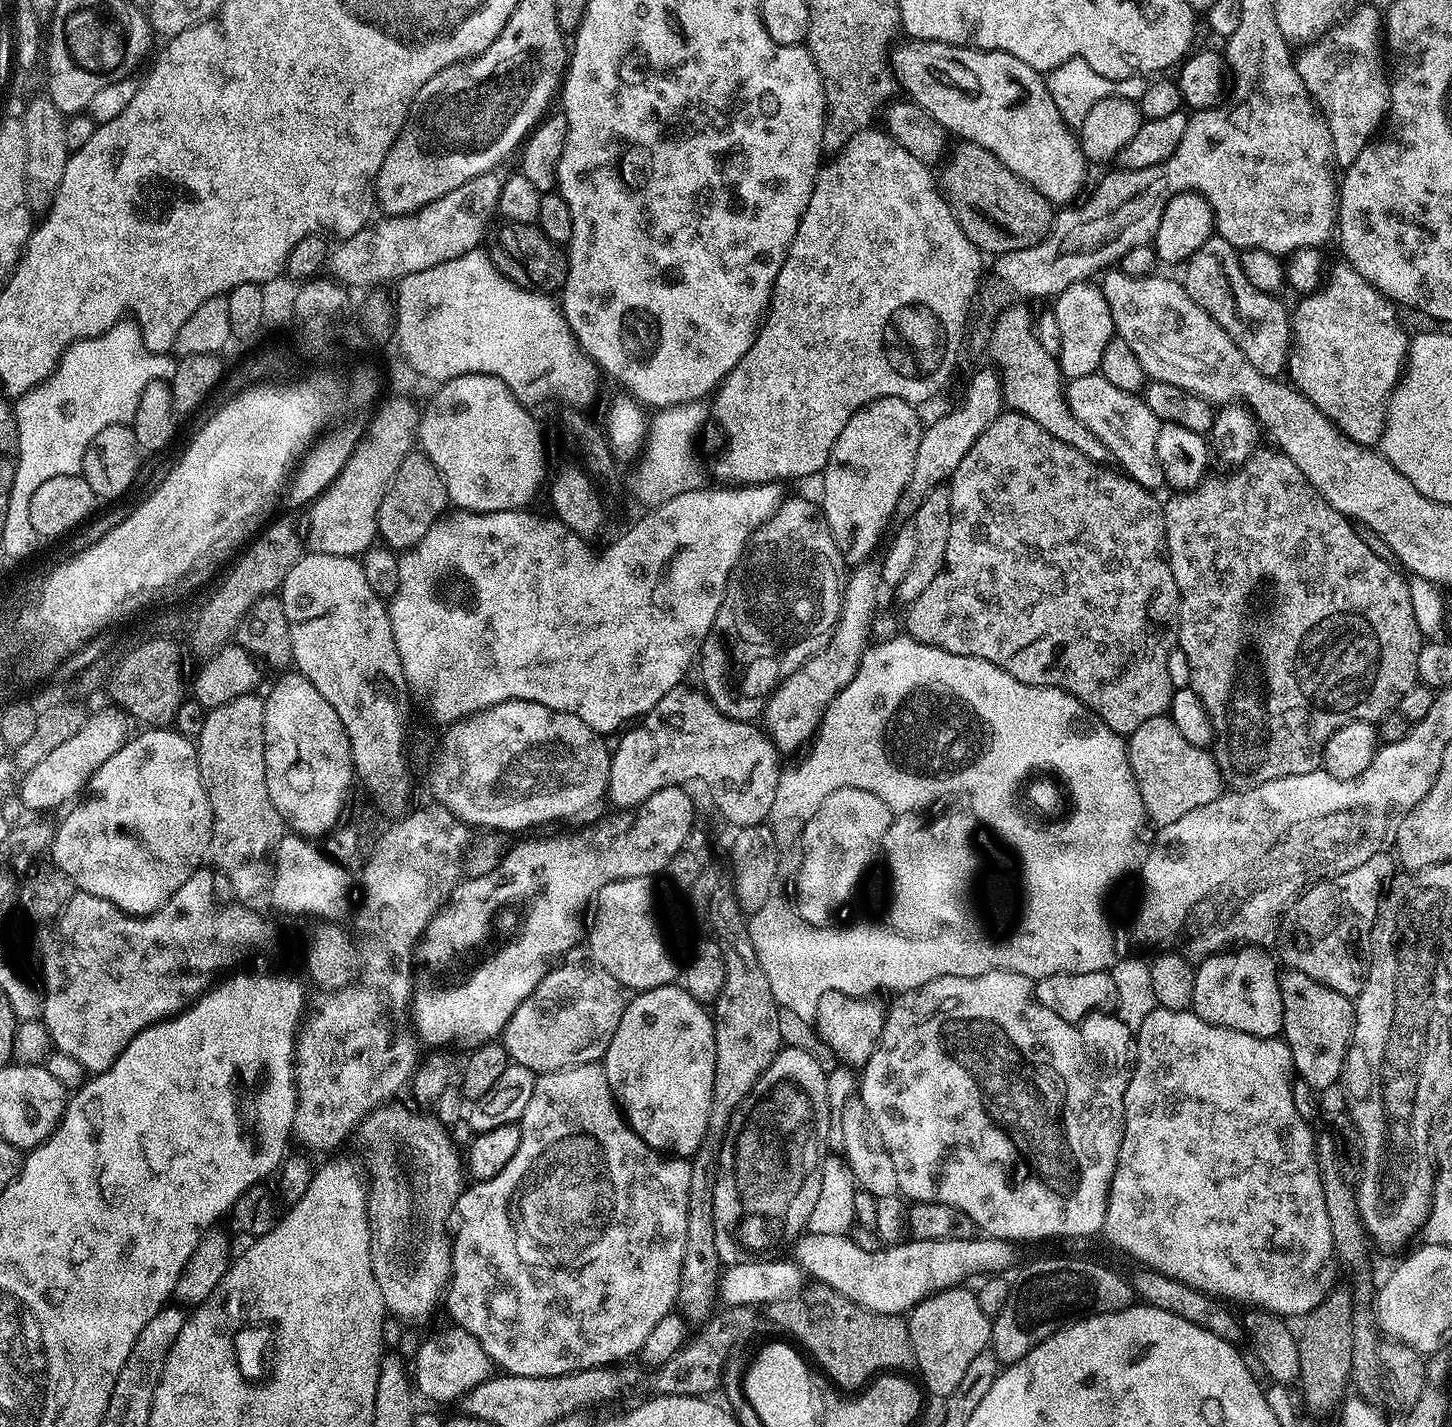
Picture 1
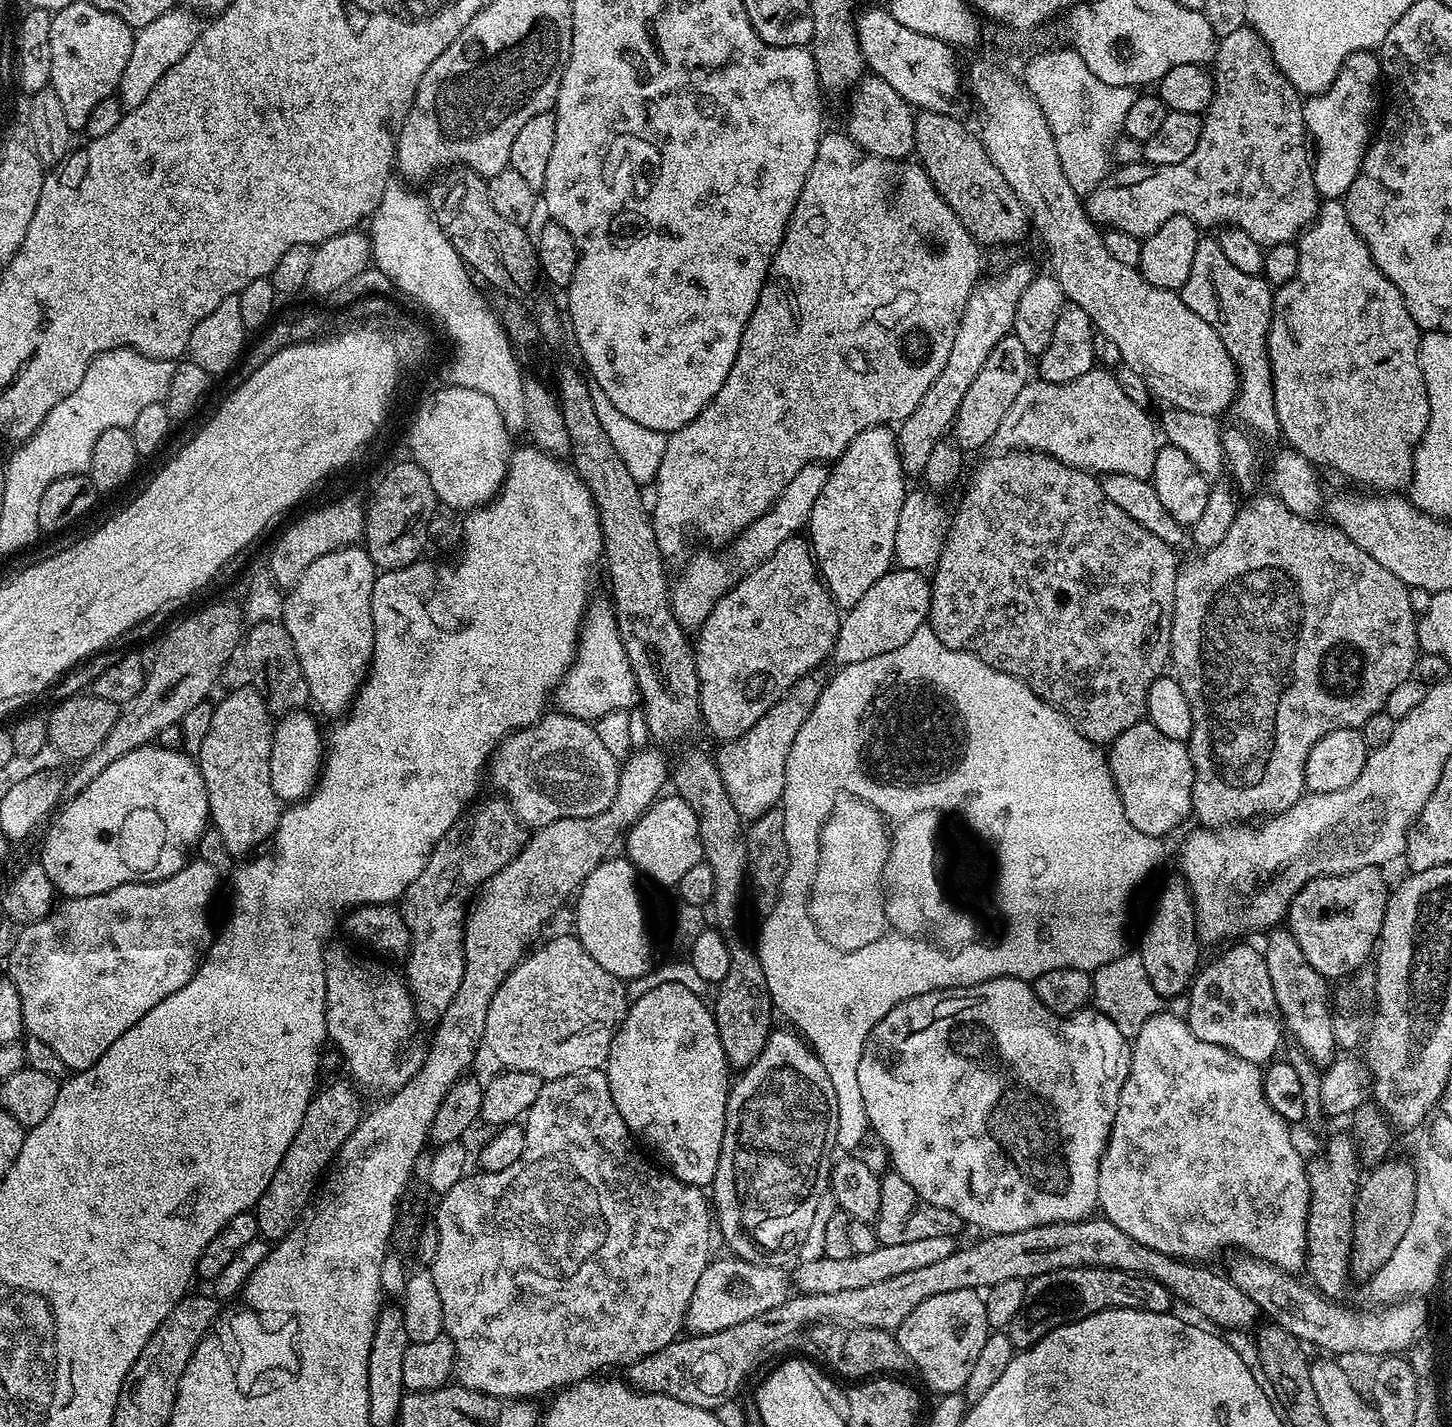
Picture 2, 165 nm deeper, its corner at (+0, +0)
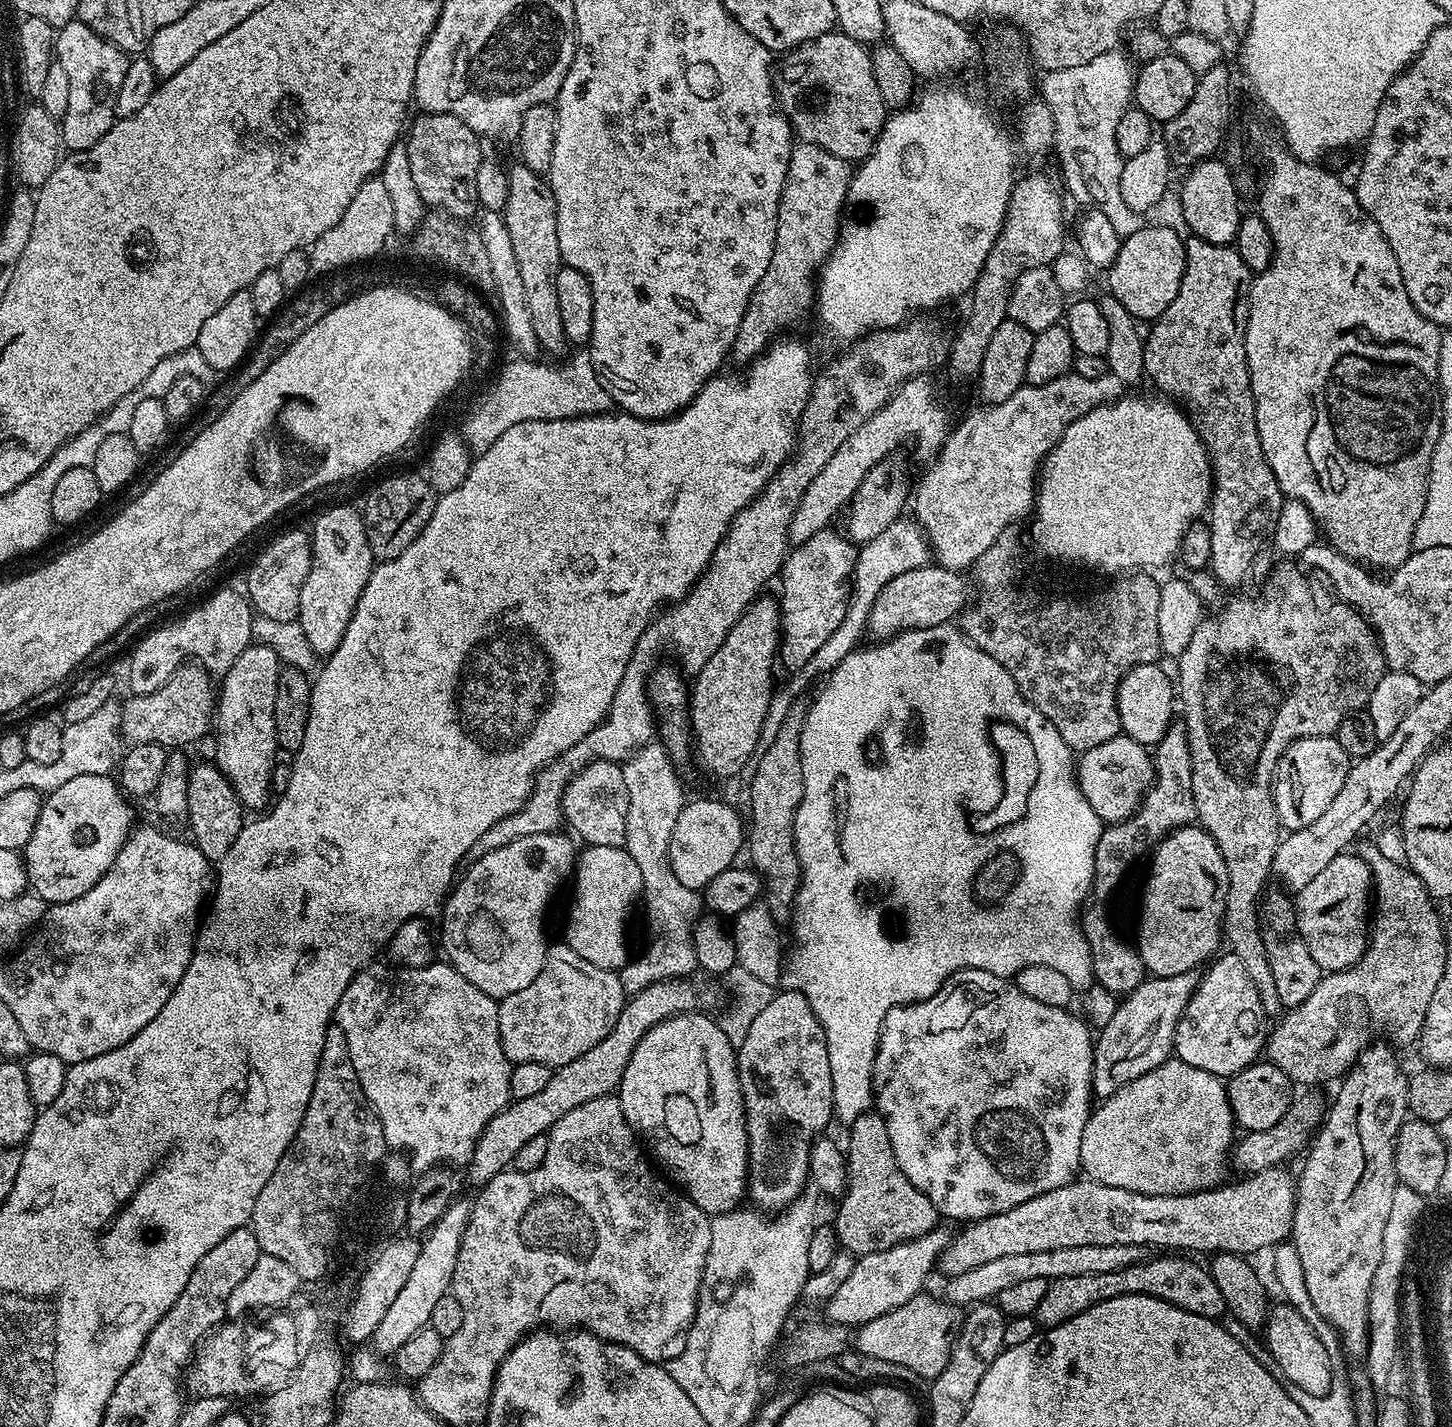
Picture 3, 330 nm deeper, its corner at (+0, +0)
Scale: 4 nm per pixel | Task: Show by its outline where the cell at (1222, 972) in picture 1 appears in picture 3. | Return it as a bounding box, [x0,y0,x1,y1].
[1174,956,1266,1078]

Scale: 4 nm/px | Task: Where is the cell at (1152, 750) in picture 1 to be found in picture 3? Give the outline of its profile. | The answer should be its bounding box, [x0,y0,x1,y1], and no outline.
[1076,734,1156,825]

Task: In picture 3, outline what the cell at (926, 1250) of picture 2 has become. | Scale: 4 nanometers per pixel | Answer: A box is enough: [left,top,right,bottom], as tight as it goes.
[938,1166,1297,1278]

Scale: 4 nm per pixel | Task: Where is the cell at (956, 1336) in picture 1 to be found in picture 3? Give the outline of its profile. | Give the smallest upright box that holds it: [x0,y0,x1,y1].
[854,1294,962,1382]

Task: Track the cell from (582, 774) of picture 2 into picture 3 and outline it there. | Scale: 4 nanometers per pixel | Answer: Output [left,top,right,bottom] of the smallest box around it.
[560,760,628,848]

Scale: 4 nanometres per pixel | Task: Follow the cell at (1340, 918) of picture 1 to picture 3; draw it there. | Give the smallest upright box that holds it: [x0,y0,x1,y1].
[1295,854,1373,973]

